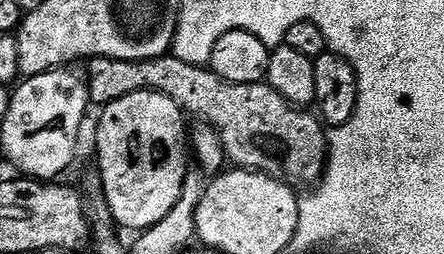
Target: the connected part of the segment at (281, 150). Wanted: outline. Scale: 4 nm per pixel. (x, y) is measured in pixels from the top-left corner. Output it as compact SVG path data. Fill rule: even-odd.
M165 56L162 58L151 58L150 60L110 60L109 58L89 58L87 59L86 66L88 66L88 78L86 74L86 85L88 88L88 97L91 105L96 108L103 108L109 106L114 100L122 100L122 96L126 96L130 92L142 92L143 90L153 90L154 92L162 92L166 96L170 96L170 100L174 100L180 109L184 111L185 115L191 116L192 114L201 123L207 124L212 127L220 136L220 144L224 149L225 159L233 167L242 170L256 170L260 174L268 174L271 178L281 179L289 184L297 184L296 182L312 182L317 181L318 175L321 175L326 165L326 130L322 125L321 119L315 113L309 112L307 109L299 106L291 106L289 102L282 96L278 96L278 92L274 92L274 88L270 88L267 81L255 82L254 84L230 84L226 80L222 80L222 76L218 76L210 68L203 66L195 66L189 62L178 60L174 56Z

